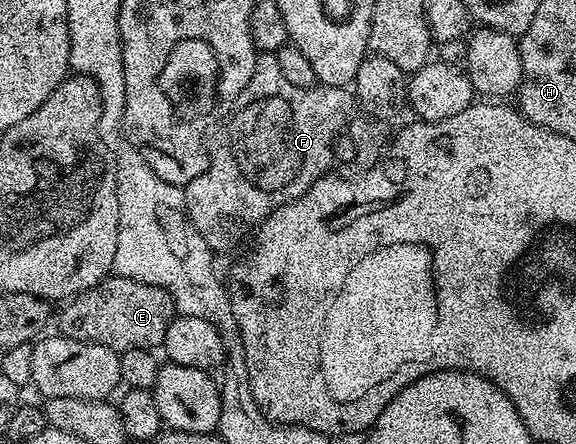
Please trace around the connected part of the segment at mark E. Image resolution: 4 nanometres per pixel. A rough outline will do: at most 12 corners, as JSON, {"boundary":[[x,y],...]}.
{"boundary":[[109,274],[65,304],[57,334],[116,352],[158,349],[174,299]]}

